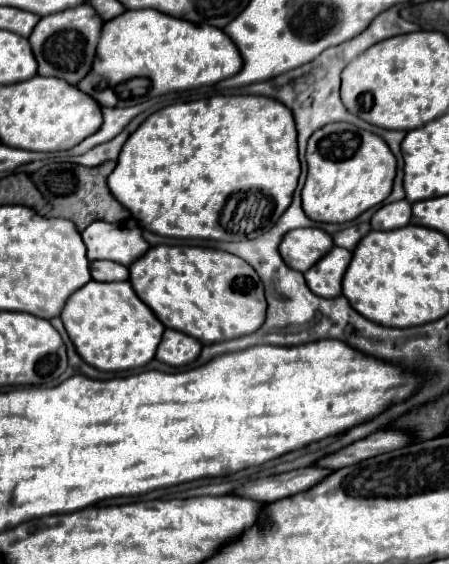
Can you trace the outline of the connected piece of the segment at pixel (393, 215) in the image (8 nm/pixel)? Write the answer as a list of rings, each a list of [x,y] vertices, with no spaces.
[[[395,201],[389,205],[383,205],[375,211],[371,217],[373,229],[399,229],[409,225],[411,221],[411,203],[409,201]]]

